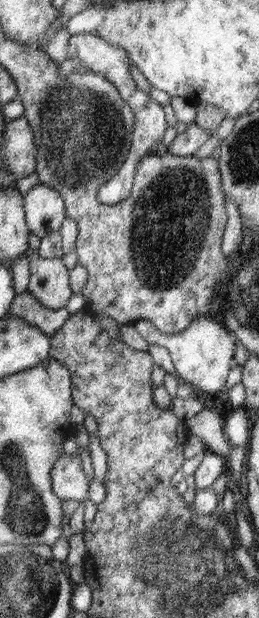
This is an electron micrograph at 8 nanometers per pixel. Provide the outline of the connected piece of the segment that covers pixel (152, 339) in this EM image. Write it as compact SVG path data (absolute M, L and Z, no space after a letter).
M197 317L188 329L177 335L165 335L147 320L139 320L133 326L149 345L161 346L169 351L177 370L177 378L194 388L197 395L226 389L226 379L232 370L236 343L231 338L231 331L225 328L220 320Z

